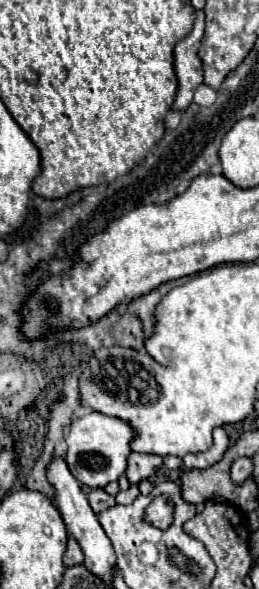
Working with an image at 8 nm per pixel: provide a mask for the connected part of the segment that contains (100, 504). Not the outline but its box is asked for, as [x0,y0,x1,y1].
[88,490,116,514]

